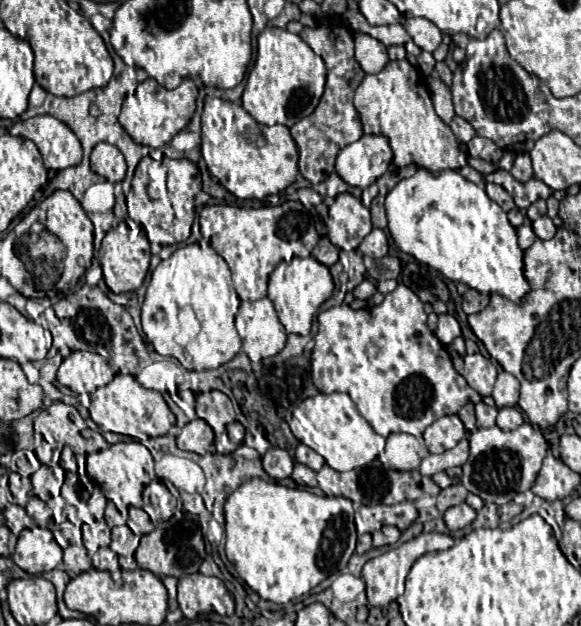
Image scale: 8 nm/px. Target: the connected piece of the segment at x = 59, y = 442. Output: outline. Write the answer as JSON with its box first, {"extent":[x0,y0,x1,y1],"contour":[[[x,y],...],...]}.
{"extent":[34,401,110,465],"contour":[[[60,401],[54,402],[47,409],[40,411],[34,420],[34,430],[53,447],[51,461],[44,465],[59,464],[60,455],[65,446],[72,448],[75,457],[85,455],[86,459],[90,454],[99,453],[110,447],[101,433],[93,431],[85,425],[80,411],[78,412],[74,406]]]}

